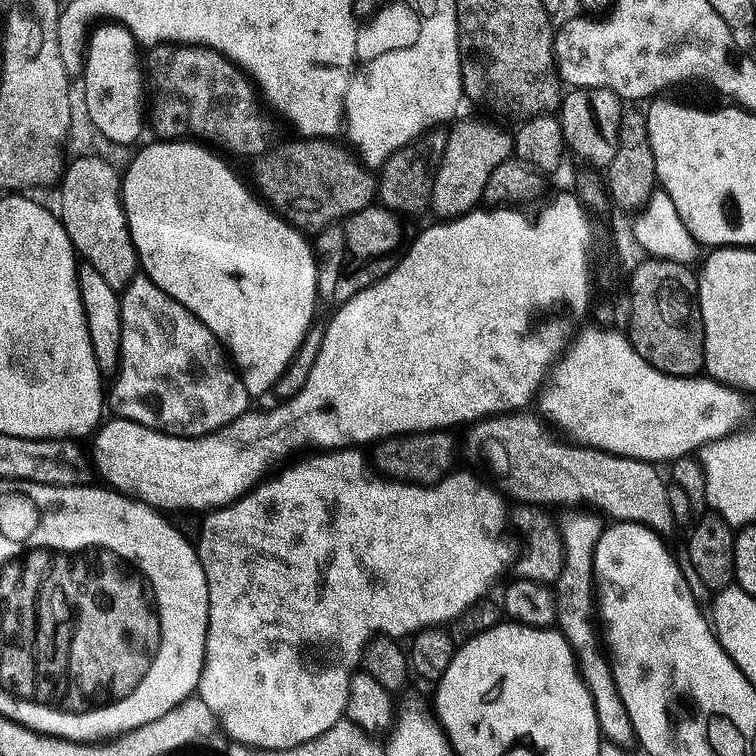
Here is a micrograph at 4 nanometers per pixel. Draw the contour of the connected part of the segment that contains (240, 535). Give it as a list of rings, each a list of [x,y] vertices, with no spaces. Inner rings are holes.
[[[345,450],[309,455],[312,457],[305,464],[296,464],[281,476],[265,479],[241,500],[203,517],[204,529],[200,532],[198,551],[210,590],[210,618],[198,696],[206,702],[206,706],[210,706],[210,710],[214,710],[219,727],[233,744],[288,751],[326,734],[345,719],[351,697],[351,680],[361,667],[364,654],[373,640],[392,637],[400,642],[404,640],[403,636],[415,637],[426,628],[448,626],[467,608],[474,607],[499,582],[500,576],[506,575],[511,568],[513,571],[517,563],[518,548],[516,552],[515,542],[508,537],[510,508],[508,512],[507,502],[486,481],[479,480],[472,472],[457,471],[431,486],[397,482],[381,475],[364,454],[360,450]]]

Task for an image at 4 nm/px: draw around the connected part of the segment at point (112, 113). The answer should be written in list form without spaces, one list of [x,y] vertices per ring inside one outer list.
[[[104,22],[99,25],[100,28],[92,36],[92,41],[88,44],[88,61],[84,64],[84,108],[86,111],[87,119],[94,122],[96,129],[100,130],[106,138],[111,140],[112,143],[116,143],[121,148],[127,148],[134,142],[138,141],[140,136],[146,132],[146,68],[142,63],[142,56],[140,60],[140,52],[142,52],[141,45],[137,44],[136,40],[130,34],[130,30],[123,28],[121,24],[114,24],[111,22]]]

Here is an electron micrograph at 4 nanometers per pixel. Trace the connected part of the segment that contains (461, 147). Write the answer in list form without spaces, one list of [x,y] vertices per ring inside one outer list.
[[[468,122],[465,125],[458,125],[450,136],[444,160],[440,162],[436,174],[434,198],[432,199],[433,213],[436,212],[439,215],[437,217],[444,222],[471,214],[481,205],[479,203],[483,200],[490,184],[493,185],[497,171],[511,161],[514,153],[515,139],[510,132],[508,134],[484,122]]]

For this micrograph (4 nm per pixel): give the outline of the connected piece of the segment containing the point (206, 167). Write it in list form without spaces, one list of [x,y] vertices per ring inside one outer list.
[[[173,140],[171,142],[155,142],[137,154],[128,172],[123,173],[124,213],[128,219],[128,229],[140,259],[143,275],[148,276],[170,298],[174,298],[186,310],[190,310],[207,328],[213,332],[224,345],[233,365],[238,369],[249,397],[264,396],[273,391],[277,383],[283,380],[299,353],[300,347],[306,342],[307,334],[316,320],[316,303],[321,303],[320,266],[316,258],[313,241],[304,232],[291,226],[283,215],[277,214],[257,193],[253,185],[243,180],[219,151],[205,146],[200,142]]]

